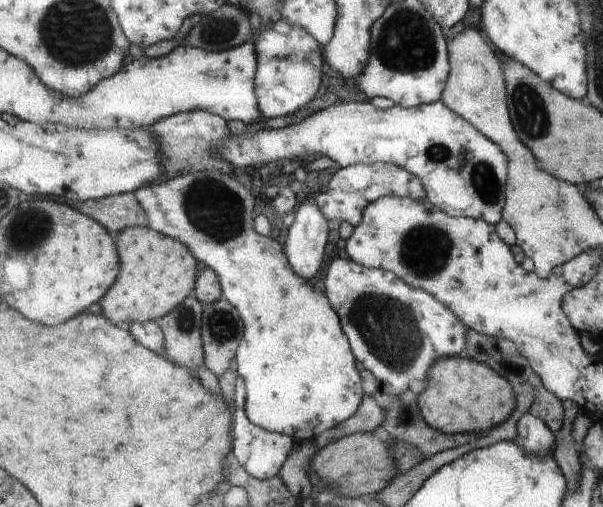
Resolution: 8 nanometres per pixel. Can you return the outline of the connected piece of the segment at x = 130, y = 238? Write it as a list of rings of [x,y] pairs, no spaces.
[[[151,226],[127,228],[116,235],[123,255],[122,274],[115,287],[101,301],[103,313],[111,323],[155,322],[169,315],[194,295],[198,285],[199,260],[186,243],[173,239]]]

